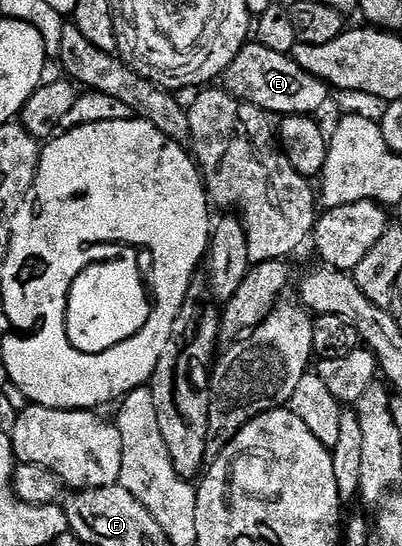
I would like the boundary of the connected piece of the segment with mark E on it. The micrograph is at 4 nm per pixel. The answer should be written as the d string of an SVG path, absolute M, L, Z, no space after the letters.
M258 42L245 44L234 62L230 62L222 77L222 87L234 98L261 108L266 114L280 112L281 117L316 114L314 112L327 102L330 95L328 85L306 74L306 70L302 70L302 66L298 66L298 62L294 62L291 55L266 50L266 46Z

